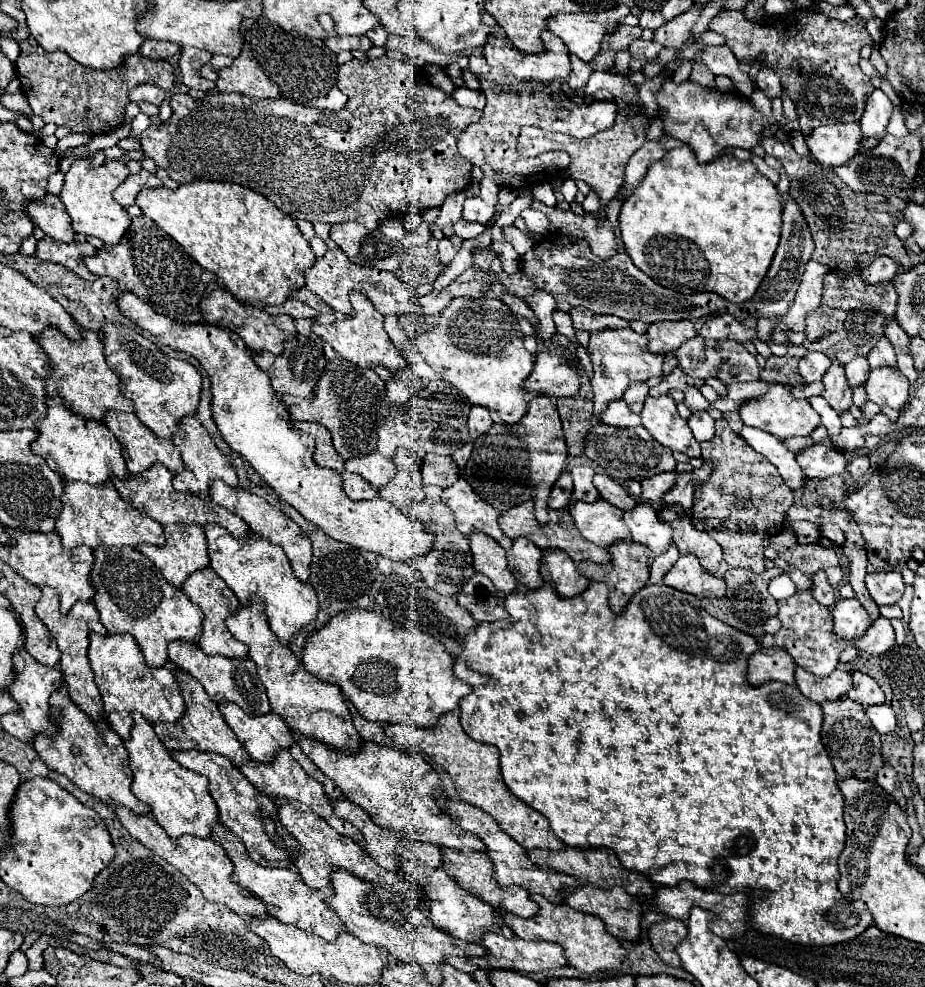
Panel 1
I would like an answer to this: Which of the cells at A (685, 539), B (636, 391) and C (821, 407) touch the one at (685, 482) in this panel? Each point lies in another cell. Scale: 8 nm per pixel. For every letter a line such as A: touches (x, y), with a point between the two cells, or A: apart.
A: touches (677, 504)
B: apart
C: apart

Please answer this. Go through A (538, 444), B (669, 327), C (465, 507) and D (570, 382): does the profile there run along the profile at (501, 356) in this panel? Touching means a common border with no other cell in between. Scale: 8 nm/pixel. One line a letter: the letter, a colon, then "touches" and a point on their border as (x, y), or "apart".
A: touches (519, 419)
B: apart
C: apart
D: touches (529, 374)

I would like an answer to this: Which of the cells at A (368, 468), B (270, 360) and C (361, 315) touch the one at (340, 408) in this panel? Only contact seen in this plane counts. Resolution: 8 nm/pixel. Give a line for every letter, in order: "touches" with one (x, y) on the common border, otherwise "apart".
A: touches (360, 455)
B: touches (313, 389)
C: touches (355, 363)

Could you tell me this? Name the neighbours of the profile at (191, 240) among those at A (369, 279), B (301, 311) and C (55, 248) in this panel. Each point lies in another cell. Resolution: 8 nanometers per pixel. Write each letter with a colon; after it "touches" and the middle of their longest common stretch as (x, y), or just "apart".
A: touches (305, 271)
B: touches (275, 304)
C: apart

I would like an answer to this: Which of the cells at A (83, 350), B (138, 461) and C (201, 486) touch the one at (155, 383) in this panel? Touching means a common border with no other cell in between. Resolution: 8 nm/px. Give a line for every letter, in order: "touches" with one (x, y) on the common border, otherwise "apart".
A: touches (115, 374)
B: touches (149, 428)
C: touches (180, 424)

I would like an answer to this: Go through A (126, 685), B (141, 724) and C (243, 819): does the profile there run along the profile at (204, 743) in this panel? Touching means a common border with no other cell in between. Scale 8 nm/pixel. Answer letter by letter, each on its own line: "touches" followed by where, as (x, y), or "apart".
A: touches (183, 700)
B: touches (160, 740)
C: touches (208, 752)

